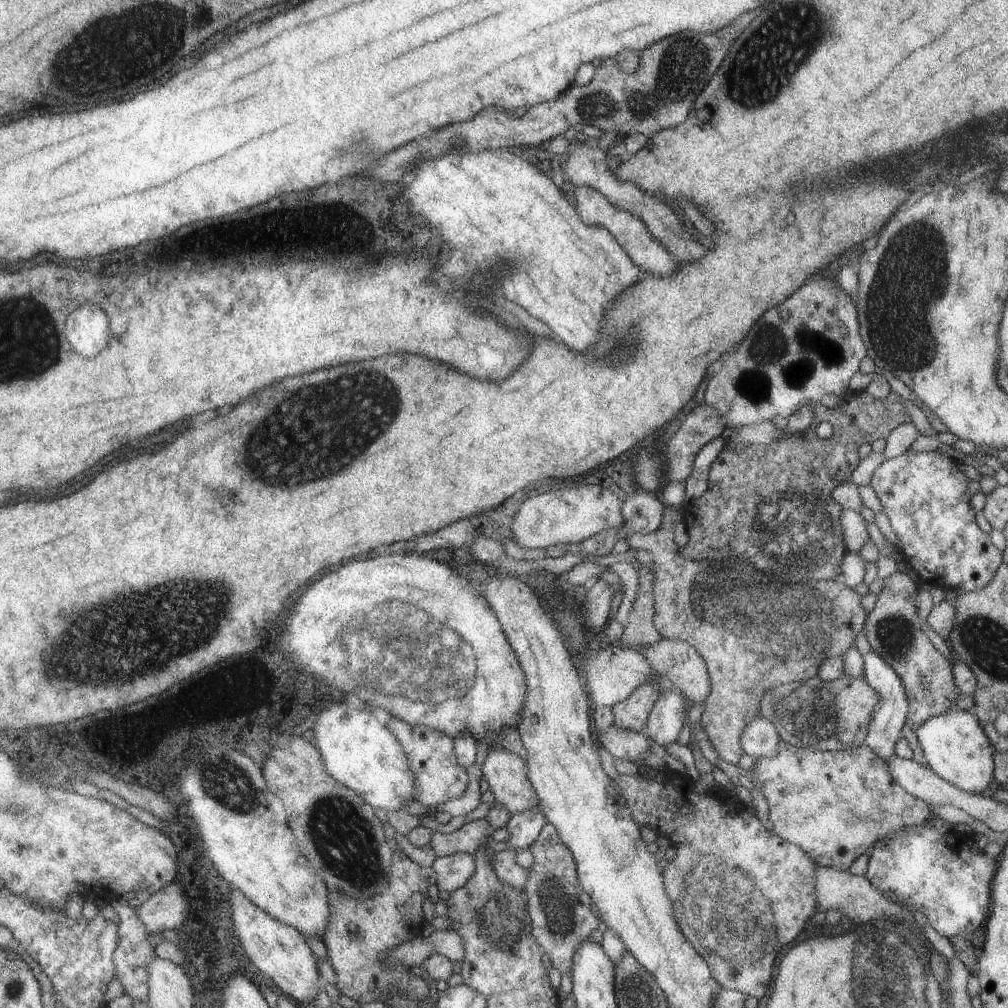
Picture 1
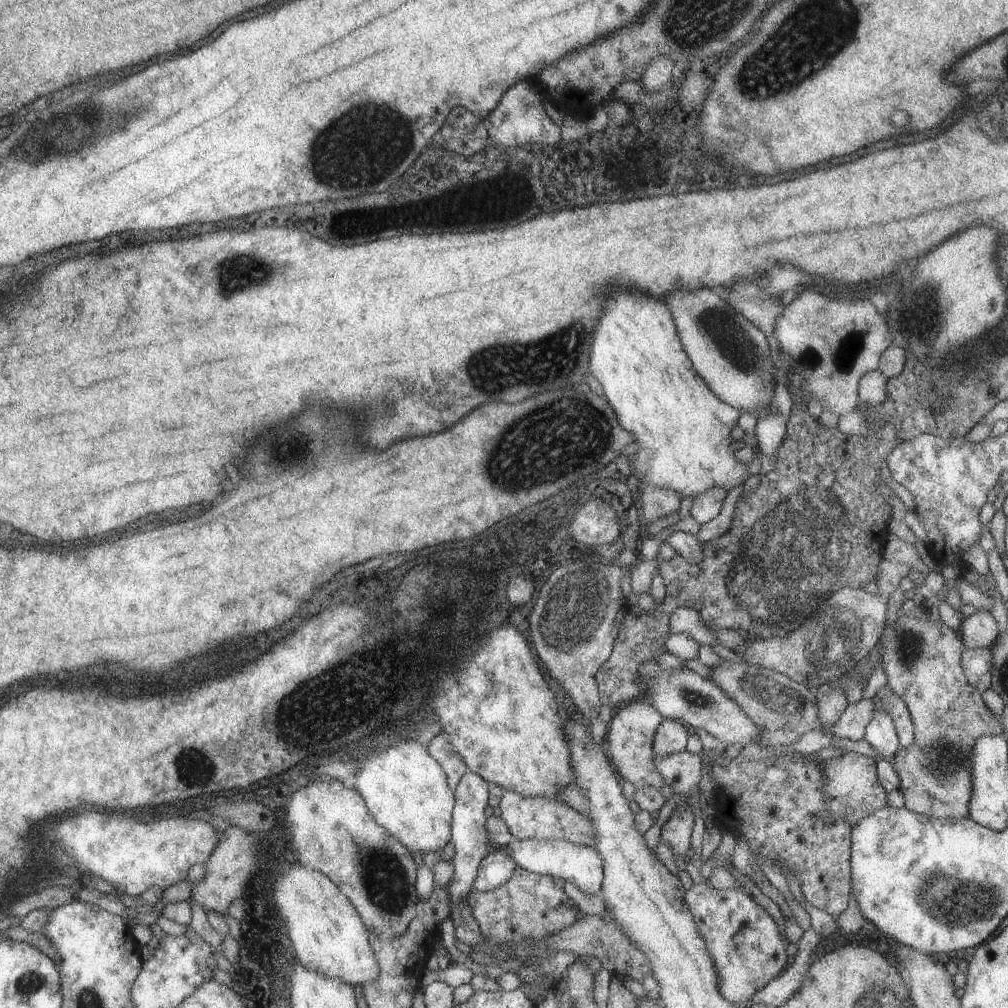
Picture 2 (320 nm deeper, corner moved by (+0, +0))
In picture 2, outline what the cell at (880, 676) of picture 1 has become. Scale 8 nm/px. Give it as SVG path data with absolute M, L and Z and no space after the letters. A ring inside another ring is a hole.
M883 706L873 710L873 716L864 729L864 740L883 758L895 756L900 749L893 720Z

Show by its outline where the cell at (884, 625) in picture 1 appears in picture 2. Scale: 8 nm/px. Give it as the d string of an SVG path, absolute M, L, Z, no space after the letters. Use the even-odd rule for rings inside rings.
M906 614L899 616L899 618L895 620L895 624L885 626L878 645L881 646L879 662L880 667L887 678L886 686L891 690L891 692L893 692L893 694L895 694L895 696L897 696L897 698L903 700L915 730L912 744L907 746L907 748L899 749L897 754L894 756L895 761L892 762L892 767L894 768L895 774L897 774L900 782L898 790L903 794L903 808L917 814L939 819L957 820L968 817L968 803L971 795L971 780L969 780L968 761L969 756L971 756L971 744L973 744L979 736L986 736L989 734L1002 735L1002 724L997 721L997 718L995 718L991 712L989 712L989 708L983 704L981 692L977 691L973 686L970 686L966 682L960 664L961 652L964 649L960 640L960 635L958 632L955 632L955 630L948 628L941 620L935 620L935 622L924 622L923 620L919 620L917 616Z

